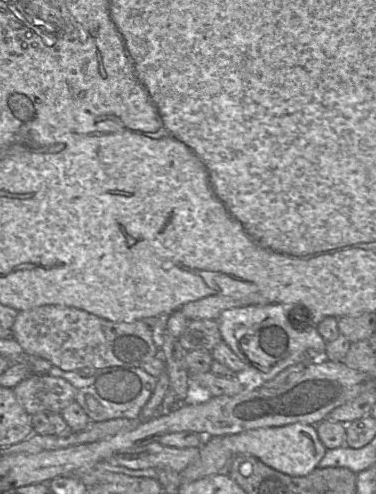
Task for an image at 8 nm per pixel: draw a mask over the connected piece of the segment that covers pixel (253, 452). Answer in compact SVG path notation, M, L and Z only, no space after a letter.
M294 423L281 427L258 428L236 435L225 435L224 445L233 455L249 454L265 465L289 476L305 476L317 468L317 464L326 451L318 438L316 426Z

